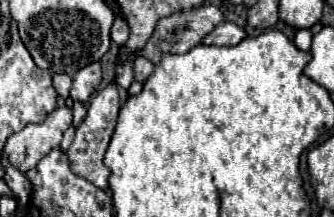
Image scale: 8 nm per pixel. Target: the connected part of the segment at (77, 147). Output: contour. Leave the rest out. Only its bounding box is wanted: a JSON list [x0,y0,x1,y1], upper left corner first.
[66,82,120,190]

